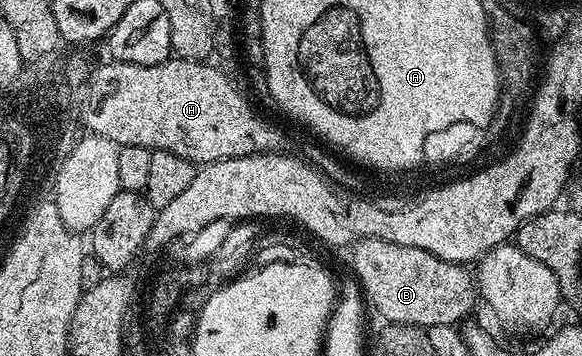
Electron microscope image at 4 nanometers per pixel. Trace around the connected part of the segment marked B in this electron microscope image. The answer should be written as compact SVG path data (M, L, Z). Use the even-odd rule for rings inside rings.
M367 237L353 244L354 270L365 302L387 324L418 326L425 329L434 326L460 324L462 318L474 307L476 279L460 263L449 263L436 258L424 249L408 245L396 245L387 239Z

